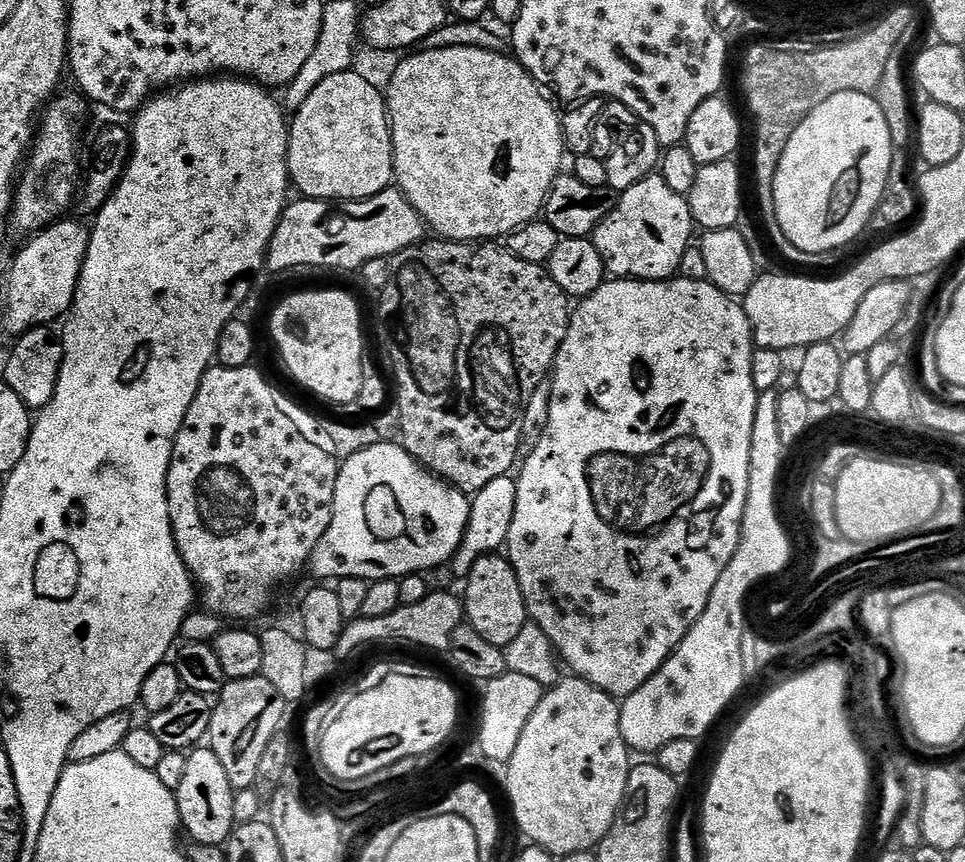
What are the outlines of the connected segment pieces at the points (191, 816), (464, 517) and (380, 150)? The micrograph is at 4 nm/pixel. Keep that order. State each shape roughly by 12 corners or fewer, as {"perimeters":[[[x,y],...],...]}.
{"perimeters":[[[197,746],[175,790],[183,831],[227,845],[234,789],[218,754]],[[400,444],[347,457],[317,581],[447,565],[470,500]],[[349,70],[288,129],[288,175],[310,200],[393,183],[383,91]]]}

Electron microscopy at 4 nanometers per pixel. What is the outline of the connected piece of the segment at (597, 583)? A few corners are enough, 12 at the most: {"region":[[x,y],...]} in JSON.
{"region":[[709,279],[571,309],[506,555],[634,694],[738,550],[750,318]]}

